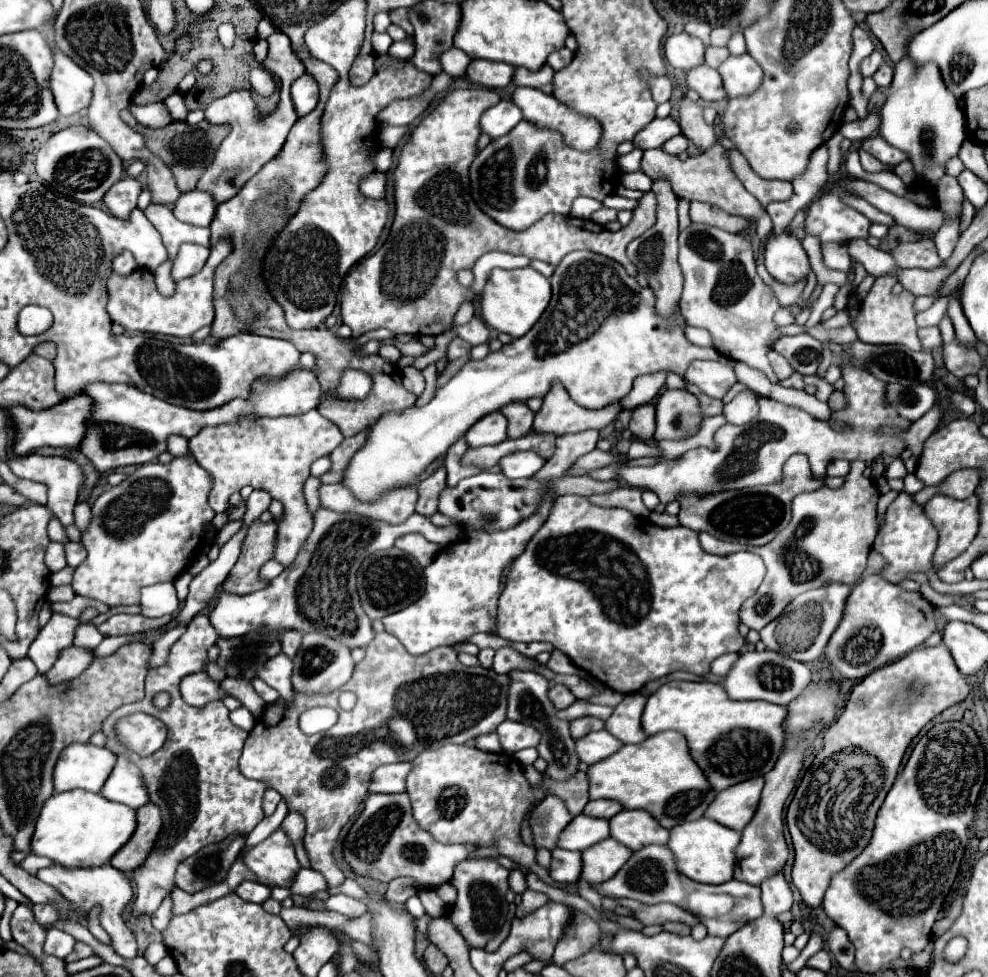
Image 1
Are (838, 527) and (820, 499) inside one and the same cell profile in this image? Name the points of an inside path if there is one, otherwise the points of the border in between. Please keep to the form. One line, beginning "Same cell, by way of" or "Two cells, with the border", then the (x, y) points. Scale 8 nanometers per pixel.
Same cell, by way of (823, 516)

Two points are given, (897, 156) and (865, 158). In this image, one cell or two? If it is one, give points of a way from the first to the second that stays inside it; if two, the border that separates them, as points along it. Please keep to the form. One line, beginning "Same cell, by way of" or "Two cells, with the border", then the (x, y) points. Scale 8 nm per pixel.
Two cells, with the border (859, 150), (867, 151), (867, 153), (873, 155), (875, 159), (879, 159), (882, 163), (895, 166)

